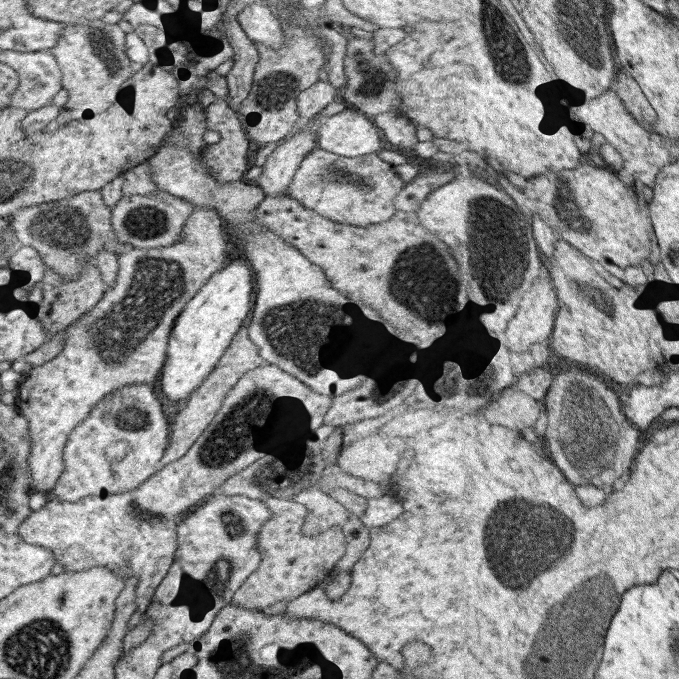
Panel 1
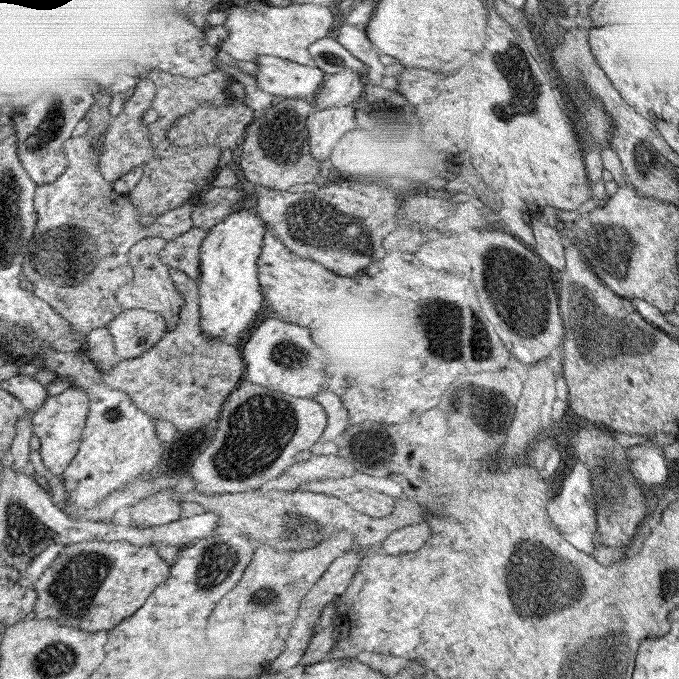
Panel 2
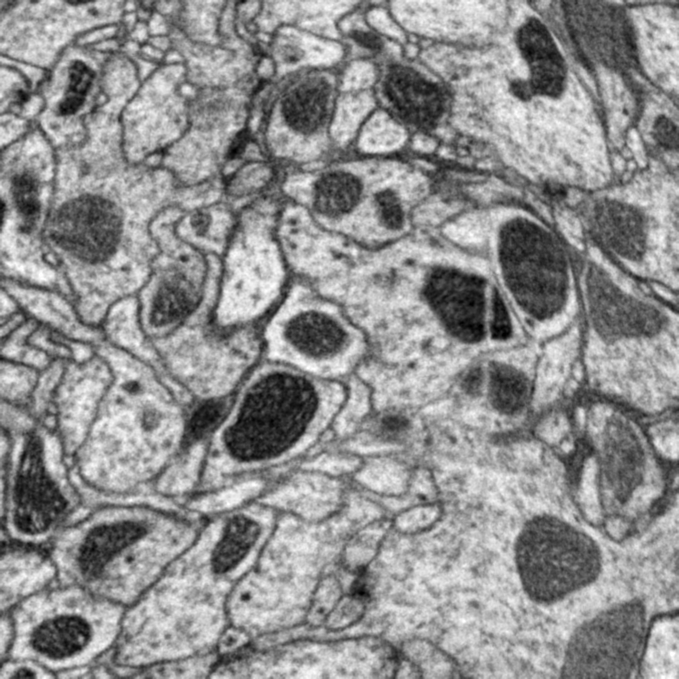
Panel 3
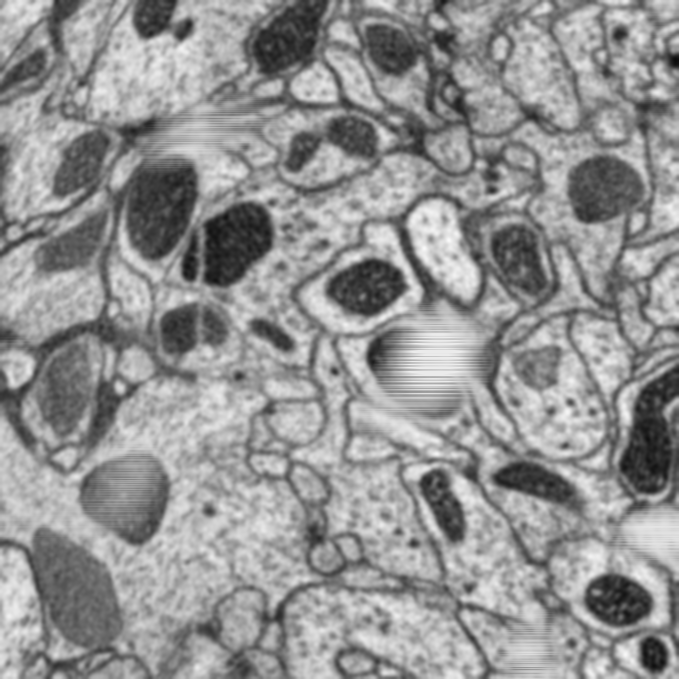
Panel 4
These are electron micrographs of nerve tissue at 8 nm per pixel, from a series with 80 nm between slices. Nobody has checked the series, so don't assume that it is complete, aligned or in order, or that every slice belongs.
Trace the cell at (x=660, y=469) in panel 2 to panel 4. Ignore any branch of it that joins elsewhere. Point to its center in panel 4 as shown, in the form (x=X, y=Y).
(x=17, y=365)

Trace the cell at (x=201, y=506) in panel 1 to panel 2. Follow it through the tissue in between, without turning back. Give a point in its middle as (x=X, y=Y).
(x=163, y=644)

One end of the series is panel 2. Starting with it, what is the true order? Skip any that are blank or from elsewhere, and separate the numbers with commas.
2, 3, 4, 1

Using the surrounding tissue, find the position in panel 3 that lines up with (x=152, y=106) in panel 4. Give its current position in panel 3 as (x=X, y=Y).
(x=543, y=165)

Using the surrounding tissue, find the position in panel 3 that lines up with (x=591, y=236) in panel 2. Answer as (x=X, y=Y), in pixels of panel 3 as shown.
(x=614, y=218)

